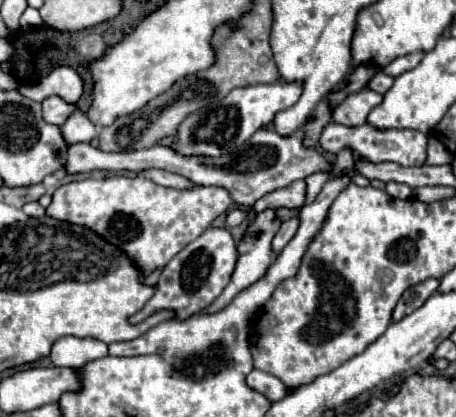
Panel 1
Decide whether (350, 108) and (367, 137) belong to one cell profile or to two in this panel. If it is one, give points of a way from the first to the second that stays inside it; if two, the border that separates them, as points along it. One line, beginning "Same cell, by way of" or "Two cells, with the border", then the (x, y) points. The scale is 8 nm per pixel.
Two cells, with the border (332, 120), (335, 121), (335, 123), (340, 123), (343, 125), (353, 127), (363, 125), (366, 122)

